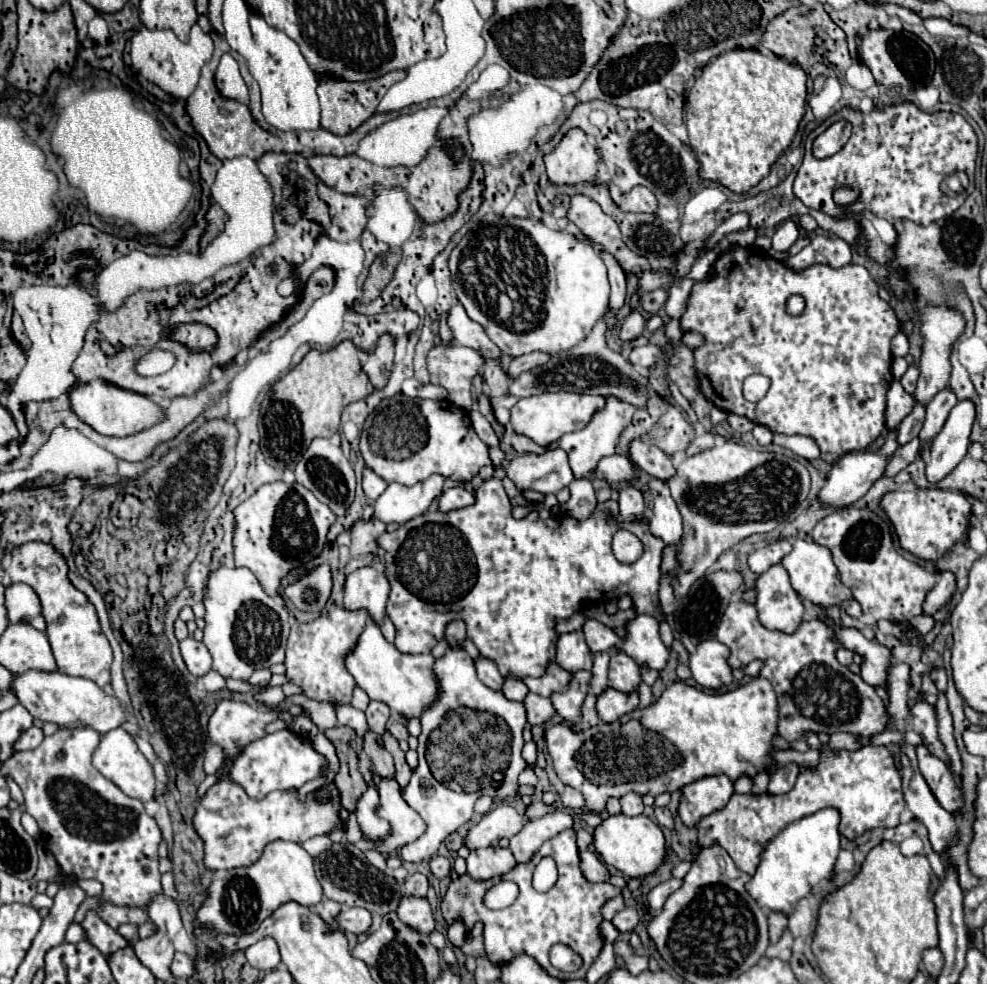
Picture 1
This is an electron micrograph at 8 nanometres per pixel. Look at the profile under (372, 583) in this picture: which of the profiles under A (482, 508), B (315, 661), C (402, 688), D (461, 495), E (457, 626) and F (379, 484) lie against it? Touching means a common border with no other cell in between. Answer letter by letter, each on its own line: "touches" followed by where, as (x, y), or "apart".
A: touches (389, 588)
B: touches (358, 608)
C: touches (374, 622)
D: apart
E: apart
F: apart

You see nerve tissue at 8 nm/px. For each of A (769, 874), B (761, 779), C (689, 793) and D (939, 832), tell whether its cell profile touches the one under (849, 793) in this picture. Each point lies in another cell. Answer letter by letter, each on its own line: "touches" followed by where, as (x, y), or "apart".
A: touches (799, 819)
B: touches (758, 793)
C: touches (716, 810)
D: touches (902, 790)

